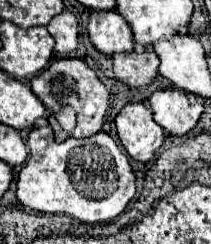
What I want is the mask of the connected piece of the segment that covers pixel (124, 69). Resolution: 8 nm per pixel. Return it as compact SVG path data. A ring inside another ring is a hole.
M147 48L141 54L141 60L137 52L113 56L113 72L117 80L121 80L131 88L143 88L151 84L159 74L157 68L159 68L159 56L155 56L153 48Z

